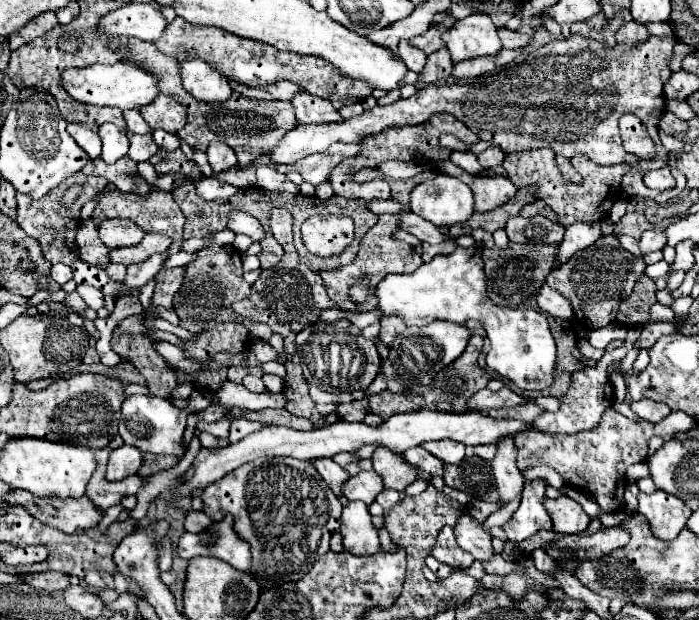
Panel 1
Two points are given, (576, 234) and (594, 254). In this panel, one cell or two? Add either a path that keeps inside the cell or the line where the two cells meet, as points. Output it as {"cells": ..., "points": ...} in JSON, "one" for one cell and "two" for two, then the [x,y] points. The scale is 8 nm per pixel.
{"cells":"two","points":[[553,269],[559,270],[563,268],[575,256],[575,253],[582,252],[583,249],[592,245],[601,237]]}

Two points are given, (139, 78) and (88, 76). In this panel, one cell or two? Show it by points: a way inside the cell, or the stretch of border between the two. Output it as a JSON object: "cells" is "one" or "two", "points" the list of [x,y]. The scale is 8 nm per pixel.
{"cells":"one","points":[[113,76]]}

